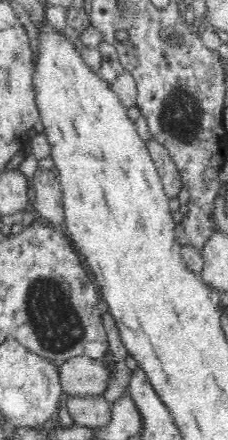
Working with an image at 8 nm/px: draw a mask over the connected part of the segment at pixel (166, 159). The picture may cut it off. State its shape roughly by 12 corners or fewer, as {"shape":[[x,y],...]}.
{"shape":[[153,139],[145,144],[166,196],[177,197],[182,183],[170,152]]}

